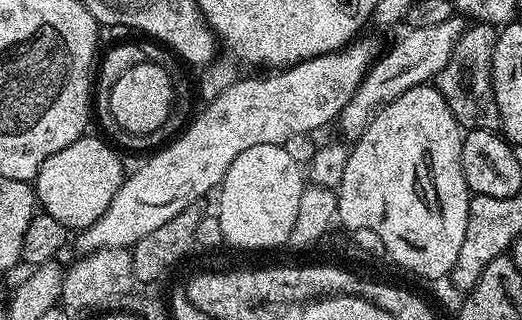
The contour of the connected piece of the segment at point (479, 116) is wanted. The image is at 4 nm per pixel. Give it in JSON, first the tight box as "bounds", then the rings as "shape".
{"bounds":[434,23,500,130],"shape":[[[472,23],[465,28],[450,55],[450,63],[442,67],[434,82],[437,91],[446,99],[454,119],[465,130],[500,128],[500,112],[494,99],[492,86],[492,56],[496,42],[497,26],[487,23]]]}

